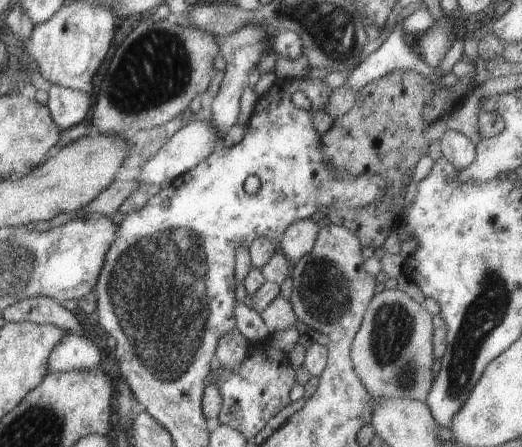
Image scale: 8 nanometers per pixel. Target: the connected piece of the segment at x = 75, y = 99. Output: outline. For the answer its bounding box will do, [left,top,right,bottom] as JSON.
[46,84,91,129]

